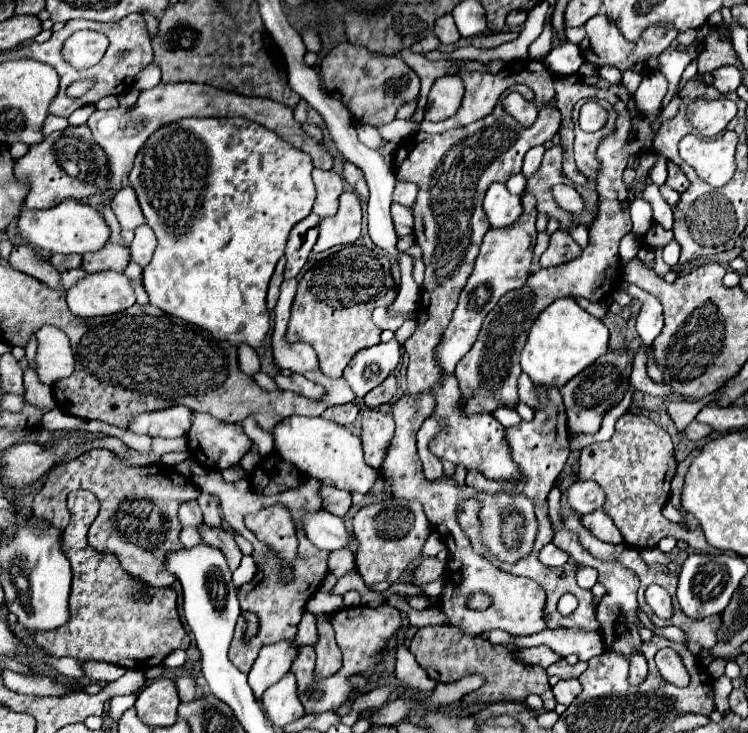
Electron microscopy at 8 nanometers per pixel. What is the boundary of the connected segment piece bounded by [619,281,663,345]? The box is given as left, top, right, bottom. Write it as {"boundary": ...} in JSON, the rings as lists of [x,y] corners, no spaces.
{"boundary":[[[623,281],[623,285],[619,285],[619,287],[625,289],[631,297],[641,301],[641,311],[637,315],[637,333],[643,339],[645,345],[651,345],[653,339],[663,329],[661,327],[661,323],[663,323],[663,319],[661,319],[661,303],[653,295],[645,293],[643,289],[639,289],[639,287],[635,287],[635,285],[627,283],[627,281]]]}

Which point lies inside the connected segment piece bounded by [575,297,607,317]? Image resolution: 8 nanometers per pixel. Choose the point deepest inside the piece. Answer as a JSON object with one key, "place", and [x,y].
{"place":[597,309]}

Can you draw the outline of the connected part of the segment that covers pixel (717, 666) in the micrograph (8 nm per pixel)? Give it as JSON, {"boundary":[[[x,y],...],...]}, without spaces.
{"boundary":[[[717,657],[717,659],[713,659],[713,661],[707,665],[707,671],[709,671],[709,675],[711,675],[713,679],[719,679],[719,677],[723,675],[723,671],[725,671],[725,665],[727,665],[727,659]]]}

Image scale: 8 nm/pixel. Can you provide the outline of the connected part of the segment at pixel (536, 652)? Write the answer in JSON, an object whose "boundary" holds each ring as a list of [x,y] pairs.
{"boundary":[[[539,645],[539,647],[529,647],[529,649],[517,649],[515,651],[515,659],[521,663],[529,663],[529,665],[539,665],[543,669],[547,669],[549,665],[553,665],[555,661],[561,659],[559,653],[555,653],[553,649]]]}

